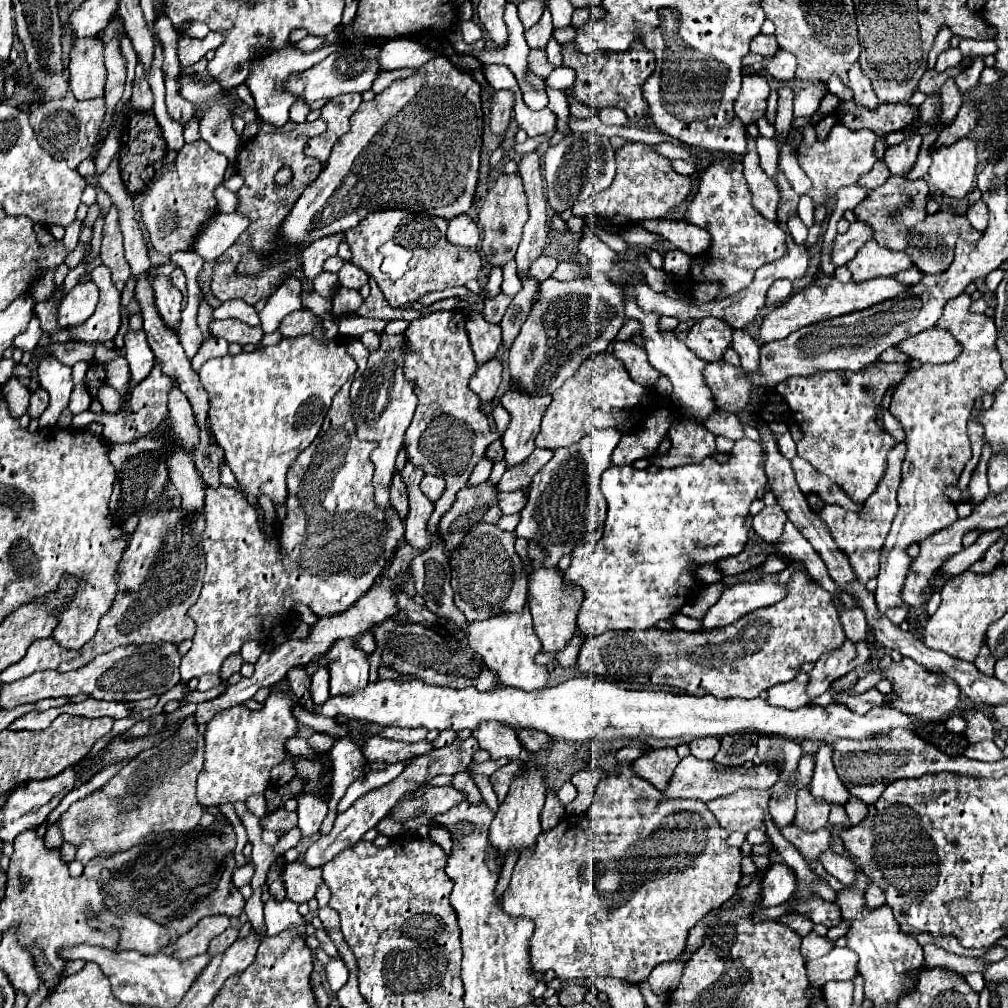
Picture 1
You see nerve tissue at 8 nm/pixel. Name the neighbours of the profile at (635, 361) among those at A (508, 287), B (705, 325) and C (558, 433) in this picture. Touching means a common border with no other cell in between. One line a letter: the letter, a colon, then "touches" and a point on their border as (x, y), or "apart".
A: apart
B: apart
C: touches (628, 372)

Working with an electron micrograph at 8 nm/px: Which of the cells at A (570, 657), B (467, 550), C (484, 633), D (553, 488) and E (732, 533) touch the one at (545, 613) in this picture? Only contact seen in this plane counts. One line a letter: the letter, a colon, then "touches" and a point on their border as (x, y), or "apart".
A: touches (568, 642)
B: touches (528, 588)
C: touches (533, 626)
D: touches (545, 552)
E: touches (581, 597)

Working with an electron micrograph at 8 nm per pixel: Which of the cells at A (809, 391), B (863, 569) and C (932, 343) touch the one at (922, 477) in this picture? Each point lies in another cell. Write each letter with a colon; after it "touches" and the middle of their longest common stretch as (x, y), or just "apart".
A: touches (902, 380)
B: touches (896, 510)
C: touches (958, 343)

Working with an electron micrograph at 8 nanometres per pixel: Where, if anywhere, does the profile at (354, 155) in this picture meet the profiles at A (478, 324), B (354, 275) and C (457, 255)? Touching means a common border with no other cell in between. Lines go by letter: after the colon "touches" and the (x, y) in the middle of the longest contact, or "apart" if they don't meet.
A: apart
B: apart
C: touches (398, 209)

